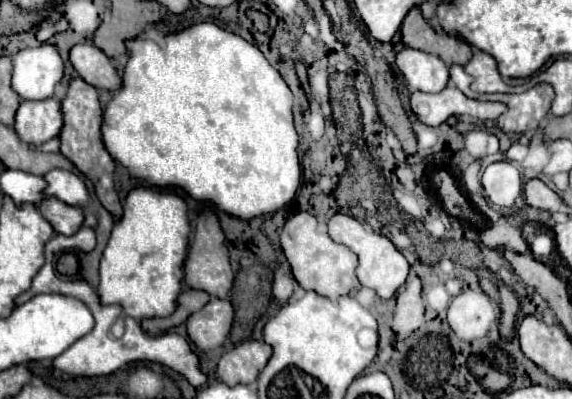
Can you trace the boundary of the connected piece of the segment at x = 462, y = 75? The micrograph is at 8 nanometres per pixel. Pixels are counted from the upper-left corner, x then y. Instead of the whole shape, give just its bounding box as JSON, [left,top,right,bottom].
[449,66,485,100]

